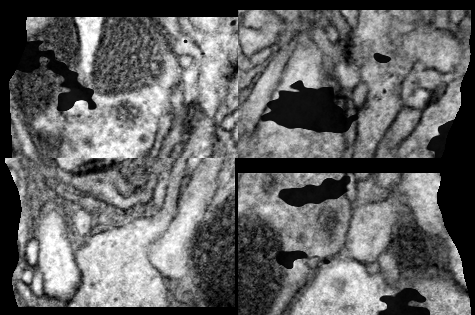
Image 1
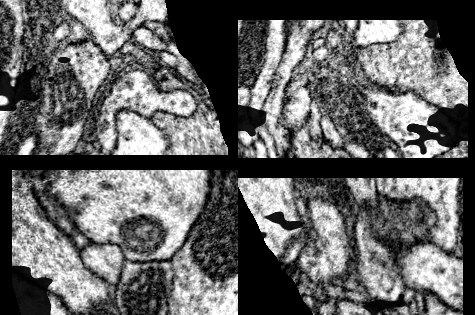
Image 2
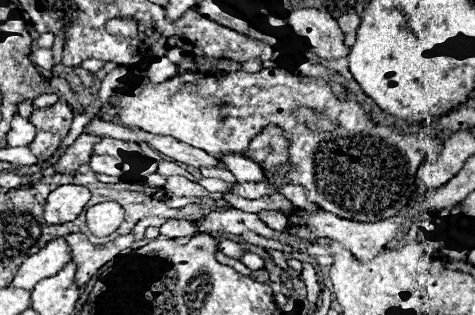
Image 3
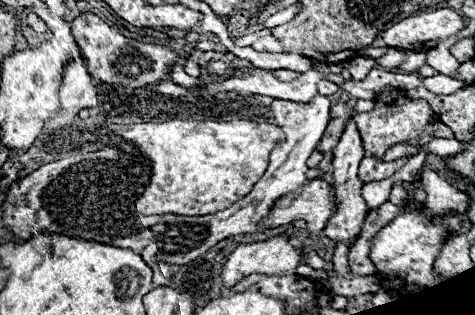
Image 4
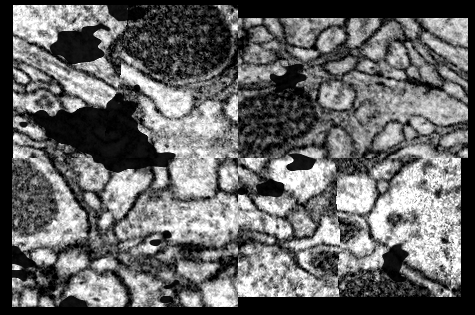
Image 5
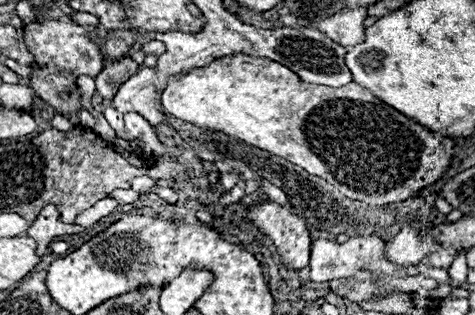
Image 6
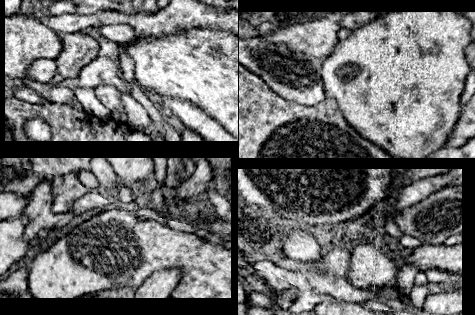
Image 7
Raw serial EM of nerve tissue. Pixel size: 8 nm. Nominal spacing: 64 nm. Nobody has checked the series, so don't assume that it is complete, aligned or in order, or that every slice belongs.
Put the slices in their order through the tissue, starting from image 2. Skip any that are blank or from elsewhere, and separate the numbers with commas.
2, 4, 6, 7, 5, 1, 3

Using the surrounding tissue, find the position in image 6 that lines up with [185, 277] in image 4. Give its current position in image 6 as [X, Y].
[320, 12]

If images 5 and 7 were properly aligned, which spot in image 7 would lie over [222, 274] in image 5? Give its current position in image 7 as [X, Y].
[138, 35]

